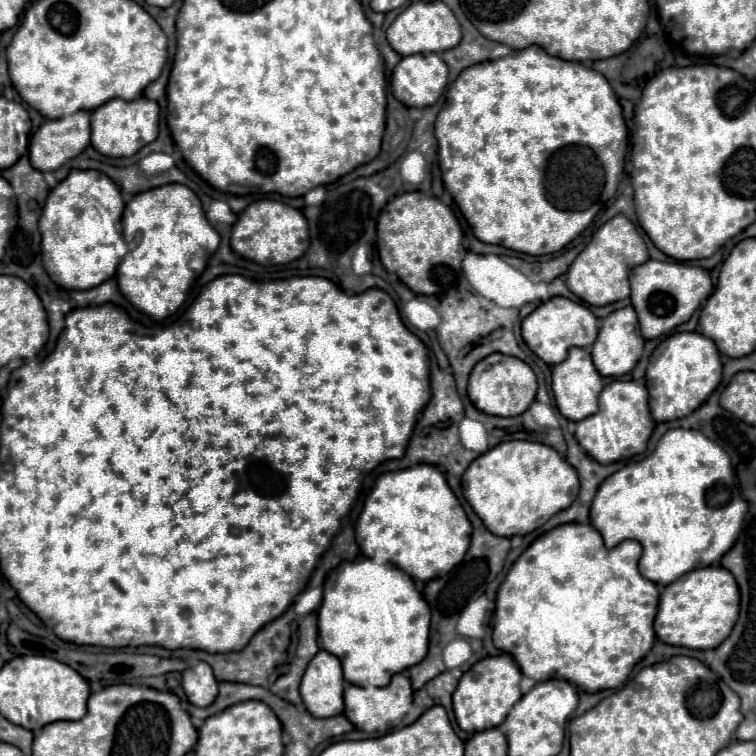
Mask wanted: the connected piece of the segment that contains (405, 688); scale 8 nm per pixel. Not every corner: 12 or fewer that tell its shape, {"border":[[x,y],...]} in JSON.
{"border":[[407,675],[387,687],[345,689],[345,717],[361,731],[395,729],[413,703]]}

